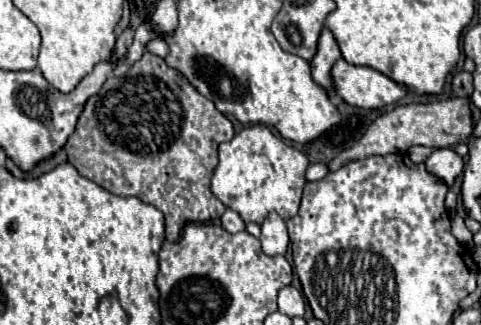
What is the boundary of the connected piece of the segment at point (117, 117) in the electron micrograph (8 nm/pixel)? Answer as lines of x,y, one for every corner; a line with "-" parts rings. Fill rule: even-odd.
146,51
122,79
110,75
100,91
86,101
76,129
68,137
64,149
68,153
68,161
84,177
92,179
106,191
122,197
132,195
160,209
166,221
166,239
176,241
182,235
184,225
218,219
226,211
226,207
210,191
210,179
218,163
218,145
232,139
232,135
232,123
216,111
212,101
204,99
180,75
180,71
168,67
164,59

